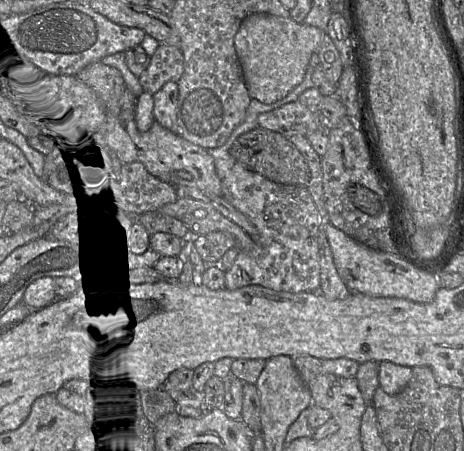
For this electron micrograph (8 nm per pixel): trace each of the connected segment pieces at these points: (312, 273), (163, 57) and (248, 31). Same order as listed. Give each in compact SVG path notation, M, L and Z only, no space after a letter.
M236 162L221 181L222 197L243 213L258 231L258 242L249 252L239 251L232 267L225 272L223 288L236 290L249 285L259 285L275 291L318 292L320 264L318 249L319 212L306 187L283 185L247 169Z
M160 44L149 57L149 64L138 76L138 80L143 92L154 95L167 82L177 83L183 71L184 58L181 50L174 46Z
M266 13L248 15L234 37L234 47L251 99L271 104L283 99L303 79L310 57L322 43L325 32L289 18Z

